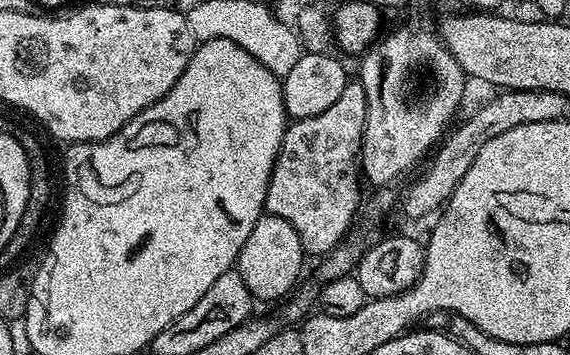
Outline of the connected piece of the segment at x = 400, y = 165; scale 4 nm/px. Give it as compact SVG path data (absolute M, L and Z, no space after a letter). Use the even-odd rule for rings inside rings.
M422 23L404 24L399 31L392 32L386 40L383 38L365 52L360 62L360 82L366 98L366 128L362 134L360 171L365 182L367 179L371 188L377 189L393 184L393 179L412 170L422 158L425 160L439 146L440 140L455 122L454 114L462 103L468 76L460 69L456 57L452 57L452 53L442 43L439 32Z

